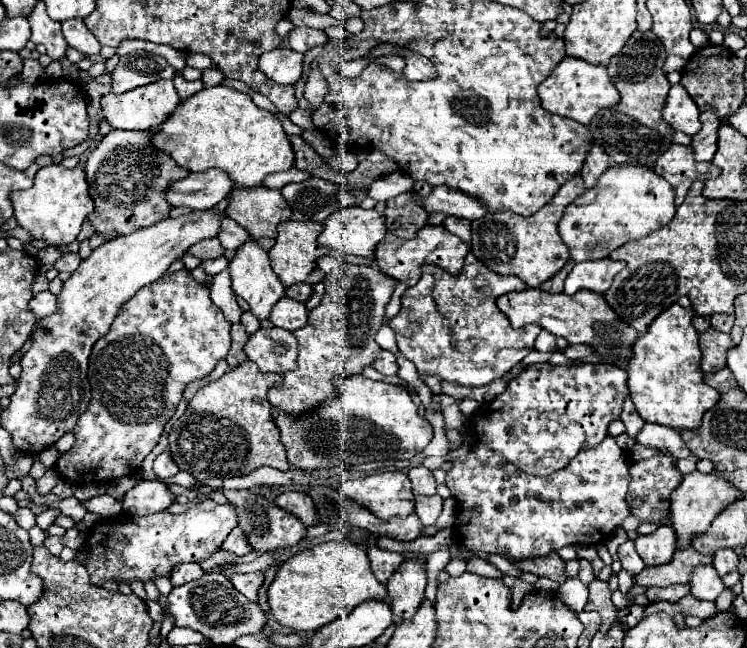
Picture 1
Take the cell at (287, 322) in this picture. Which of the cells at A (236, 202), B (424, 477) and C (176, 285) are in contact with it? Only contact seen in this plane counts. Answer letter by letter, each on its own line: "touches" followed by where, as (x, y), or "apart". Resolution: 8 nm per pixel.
A: apart
B: apart
C: apart

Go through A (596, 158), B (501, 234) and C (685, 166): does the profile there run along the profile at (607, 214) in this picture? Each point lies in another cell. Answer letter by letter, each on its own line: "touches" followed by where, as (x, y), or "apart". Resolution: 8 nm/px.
A: touches (598, 178)
B: touches (558, 224)
C: touches (668, 183)

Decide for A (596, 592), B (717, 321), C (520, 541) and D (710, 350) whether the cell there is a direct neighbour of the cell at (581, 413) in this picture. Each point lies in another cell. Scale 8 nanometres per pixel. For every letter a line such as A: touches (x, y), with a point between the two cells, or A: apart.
A: apart
B: apart
C: touches (531, 473)
D: apart

